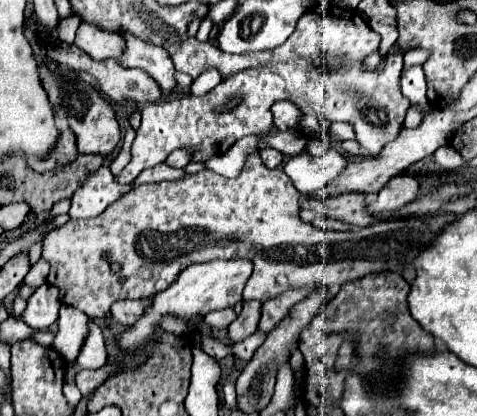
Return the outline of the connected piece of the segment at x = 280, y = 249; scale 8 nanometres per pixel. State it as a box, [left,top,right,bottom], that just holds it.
[41,151,457,319]

